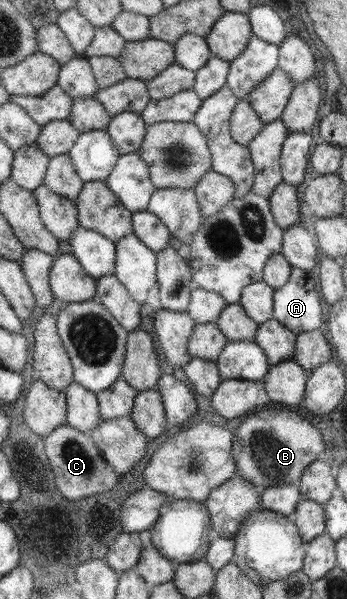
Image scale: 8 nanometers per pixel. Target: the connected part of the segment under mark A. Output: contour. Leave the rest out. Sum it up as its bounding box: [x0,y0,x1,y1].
[272,268,322,334]

